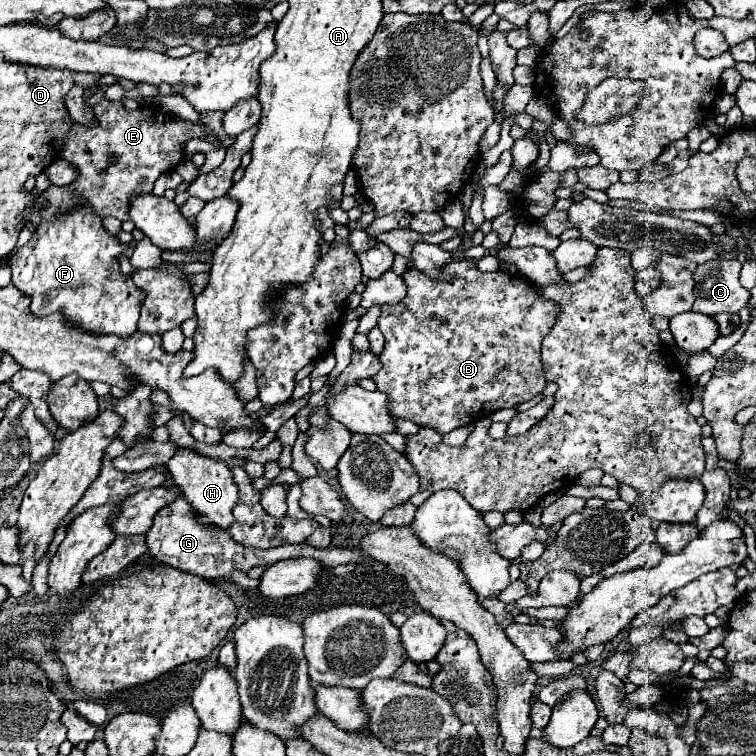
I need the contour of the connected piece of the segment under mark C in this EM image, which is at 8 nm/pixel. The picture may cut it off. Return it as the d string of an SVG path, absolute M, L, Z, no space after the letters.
M713 259L695 271L693 311L703 315L739 313L749 305L751 293L739 281L741 263L737 259Z

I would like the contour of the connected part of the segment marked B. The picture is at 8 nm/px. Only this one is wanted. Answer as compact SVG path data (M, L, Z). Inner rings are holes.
M469 259L449 263L439 283L415 269L407 271L403 279L407 295L397 305L381 307L377 327L385 337L385 349L379 355L383 369L373 377L377 389L387 393L391 413L397 419L409 419L445 435L543 393L547 379L539 351L561 307L543 299L537 285L523 279L519 273L483 273L475 267L475 261Z

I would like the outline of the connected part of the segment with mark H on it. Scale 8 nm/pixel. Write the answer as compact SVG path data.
M179 449L167 463L167 469L173 477L173 481L179 485L187 501L195 507L197 513L205 515L209 521L217 523L223 529L229 529L233 523L233 507L239 501L237 495L237 485L231 477L231 469L227 467L225 461L215 461L207 459L203 455L197 455L191 449Z

